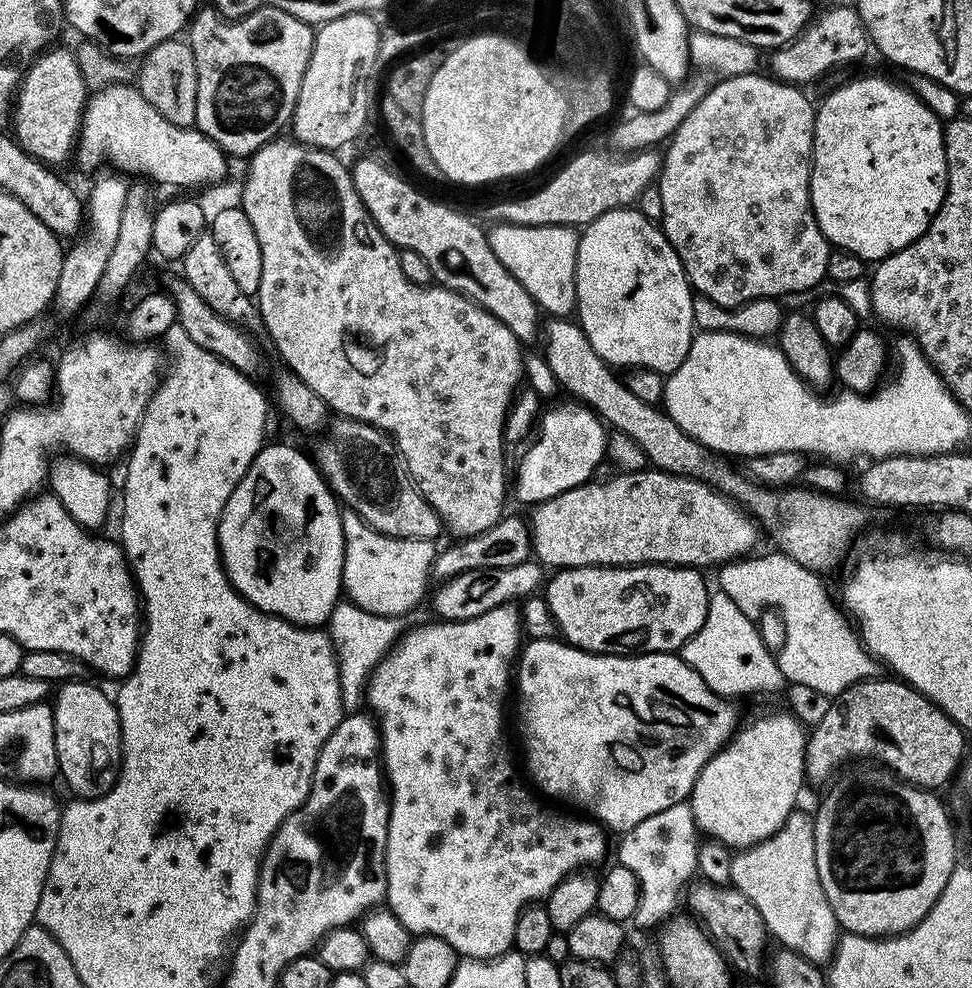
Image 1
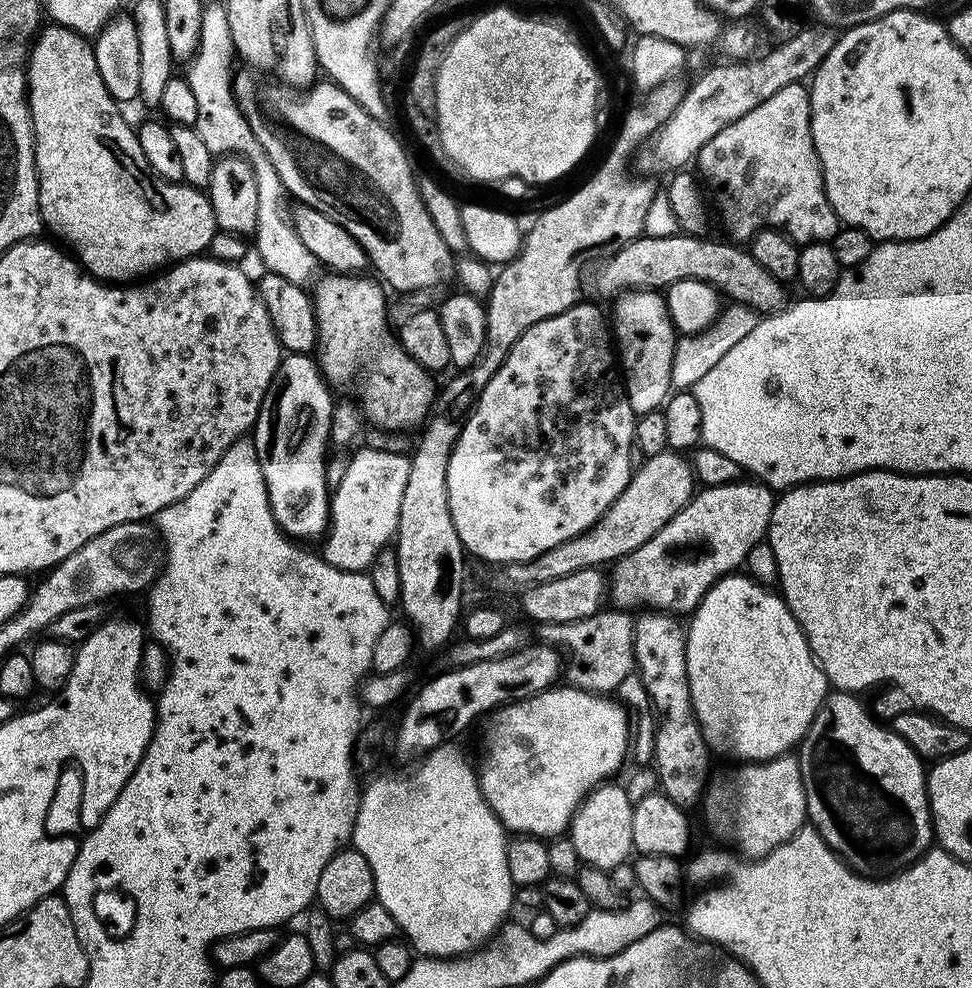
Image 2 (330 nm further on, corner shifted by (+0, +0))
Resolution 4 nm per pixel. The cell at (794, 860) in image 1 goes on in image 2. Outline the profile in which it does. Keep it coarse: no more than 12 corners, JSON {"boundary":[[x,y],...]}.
{"boundary":[[795,755],[708,781],[716,836],[762,858],[805,827]]}

